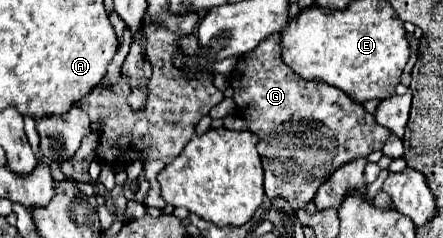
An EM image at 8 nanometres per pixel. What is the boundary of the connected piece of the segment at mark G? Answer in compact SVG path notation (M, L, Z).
M270 34L262 46L244 54L228 82L234 88L232 98L238 116L260 138L256 148L262 158L266 196L288 200L292 210L310 202L334 170L346 162L354 162L354 158L366 158L370 152L382 150L390 136L384 126L376 124L372 114L336 86L304 80L292 72L280 56L280 34Z

